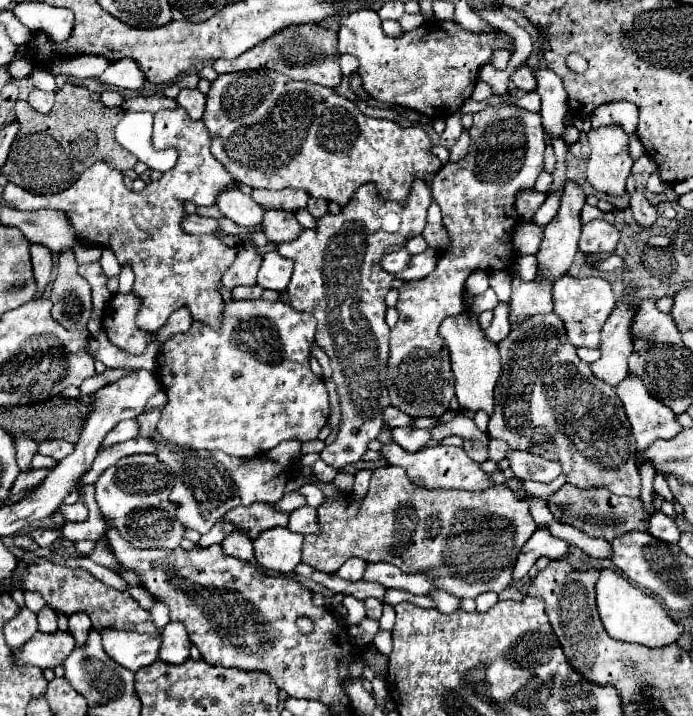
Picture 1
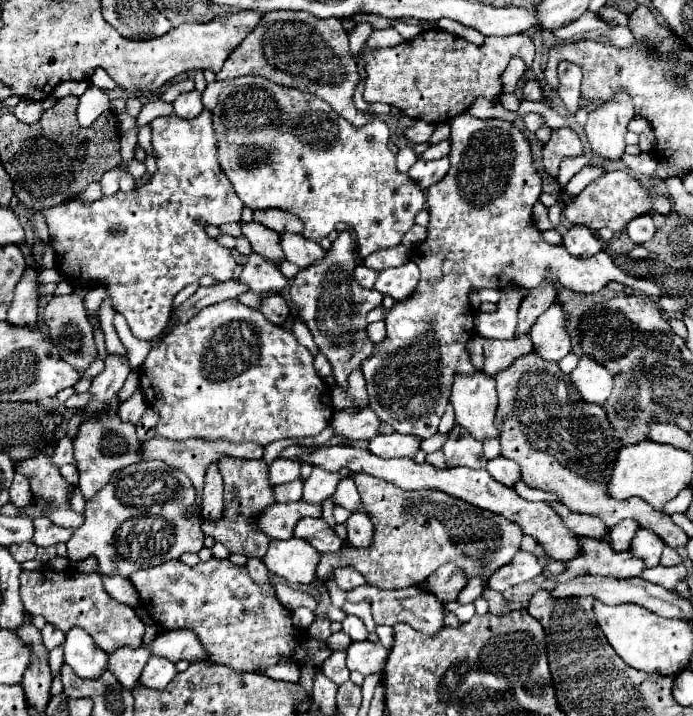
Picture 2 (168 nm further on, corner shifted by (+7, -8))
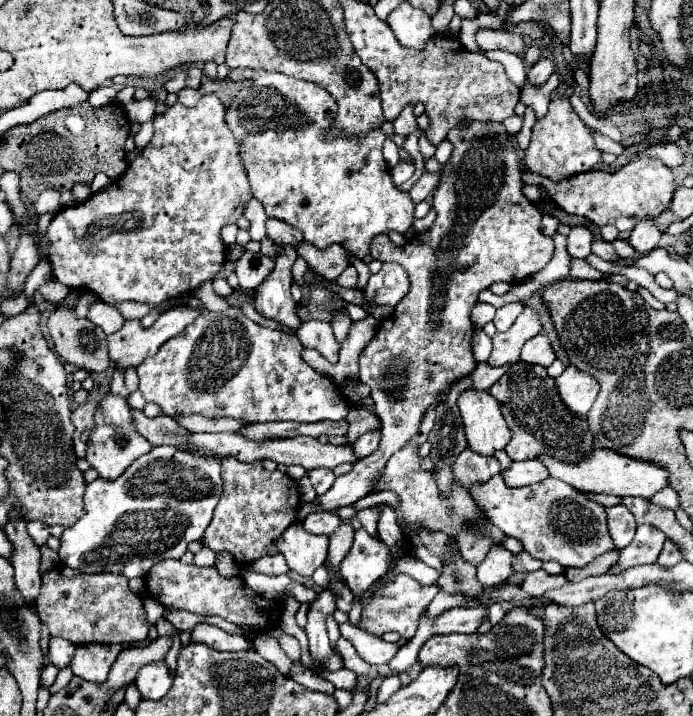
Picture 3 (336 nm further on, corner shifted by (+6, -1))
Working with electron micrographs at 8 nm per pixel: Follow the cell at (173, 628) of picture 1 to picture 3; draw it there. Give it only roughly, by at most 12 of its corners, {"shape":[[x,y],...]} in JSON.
{"shape":[[165,660],[149,662],[137,672],[143,698],[159,700],[173,678]]}

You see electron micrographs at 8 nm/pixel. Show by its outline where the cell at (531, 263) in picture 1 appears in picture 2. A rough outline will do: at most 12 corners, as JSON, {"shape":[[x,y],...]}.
{"shape":[[520,289],[500,291],[494,313],[476,313],[474,327],[490,339],[512,339]]}

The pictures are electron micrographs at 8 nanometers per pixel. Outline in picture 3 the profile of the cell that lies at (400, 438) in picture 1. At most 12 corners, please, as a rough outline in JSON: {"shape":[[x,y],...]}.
{"shape":[[367,432],[357,438],[355,452],[361,458],[379,448],[381,432]]}

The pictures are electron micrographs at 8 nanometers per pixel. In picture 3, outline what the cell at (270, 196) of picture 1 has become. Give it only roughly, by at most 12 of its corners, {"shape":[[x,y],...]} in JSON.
{"shape":[[279,218],[267,220],[267,236],[297,246],[303,234]]}

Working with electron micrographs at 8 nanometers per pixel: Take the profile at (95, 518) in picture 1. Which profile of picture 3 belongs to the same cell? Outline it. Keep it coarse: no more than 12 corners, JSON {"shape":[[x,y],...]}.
{"shape":[[125,398],[99,400],[85,460],[115,480],[151,444]]}

